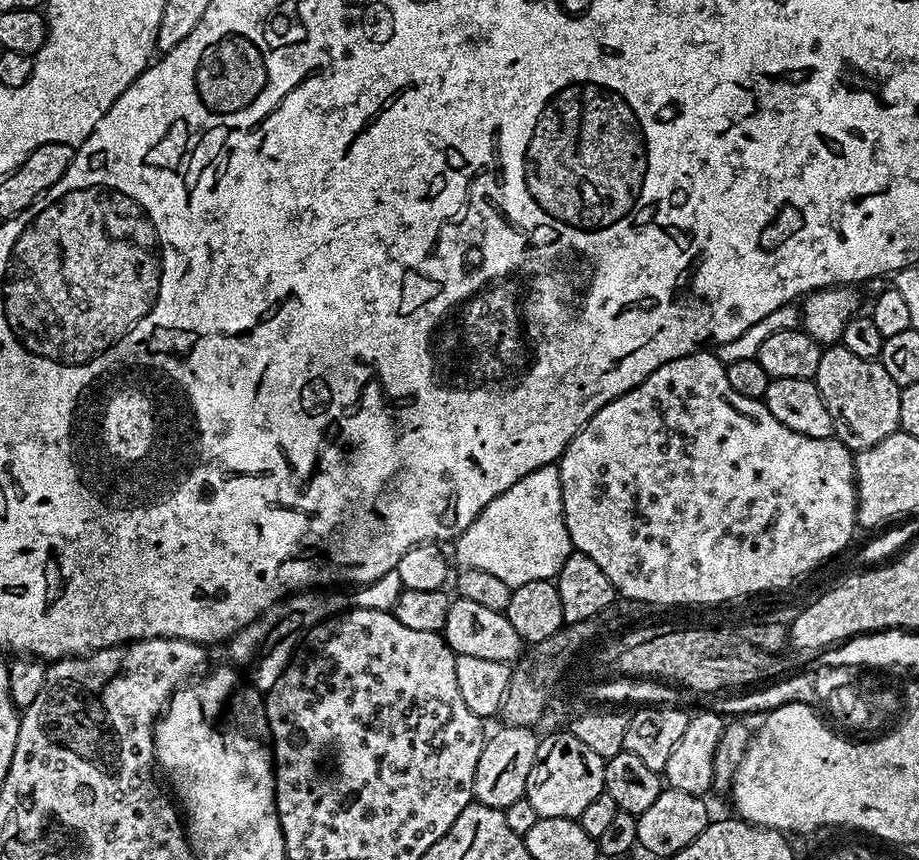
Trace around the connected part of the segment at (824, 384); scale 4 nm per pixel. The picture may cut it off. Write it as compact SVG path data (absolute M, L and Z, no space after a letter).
M843 346L825 347L820 354L814 383L822 394L822 402L826 402L826 410L830 410L835 439L841 440L847 448L869 448L899 429L901 388L886 374L879 359L858 358L858 354Z

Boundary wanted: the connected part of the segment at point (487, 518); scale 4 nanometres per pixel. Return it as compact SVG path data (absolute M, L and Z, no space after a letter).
M547 464L514 482L510 490L498 494L494 502L490 502L466 526L464 533L456 537L456 560L460 568L477 568L494 574L500 581L506 582L506 586L512 589L518 586L526 586L526 582L538 582L539 580L555 580L556 575L562 570L566 558L574 551L572 539L566 530L564 521L564 503L562 502L562 482L560 481L560 469L556 464Z

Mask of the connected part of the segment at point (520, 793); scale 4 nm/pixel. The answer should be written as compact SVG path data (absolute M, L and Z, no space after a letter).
M500 726L496 733L484 741L484 749L478 758L478 770L474 774L472 795L475 803L491 808L510 807L514 802L524 799L526 778L530 778L530 766L534 766L534 754L540 740L531 727Z

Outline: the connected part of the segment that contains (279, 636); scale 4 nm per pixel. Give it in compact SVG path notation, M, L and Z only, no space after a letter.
M396 571L382 574L372 584L353 587L345 596L332 592L329 596L316 596L320 594L293 594L268 608L254 622L250 622L242 631L236 633L227 641L226 648L232 651L233 665L239 666L246 673L247 679L253 688L261 694L266 694L278 682L284 673L284 667L292 659L295 651L300 646L305 632L315 628L324 620L340 615L345 609L377 608L383 612L392 609L398 602L398 594L402 591L400 579Z

